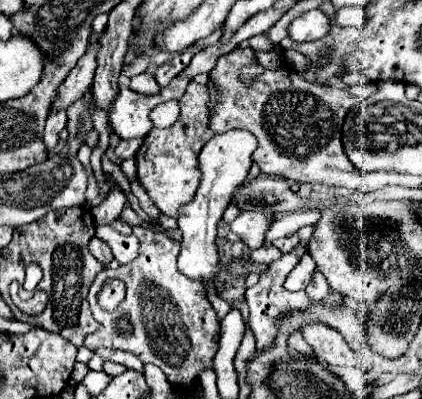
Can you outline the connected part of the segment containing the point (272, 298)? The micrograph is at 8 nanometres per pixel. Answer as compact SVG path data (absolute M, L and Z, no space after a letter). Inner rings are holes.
M282 255L280 259L272 261L268 265L268 271L264 271L260 275L260 281L251 288L248 288L245 293L246 303L249 307L248 325L252 335L256 337L256 349L264 351L268 347L272 347L278 327L282 323L282 319L294 311L306 311L310 307L310 297L306 295L306 291L298 291L298 293L290 293L282 287L284 279L290 275L290 271L300 263L300 255Z

